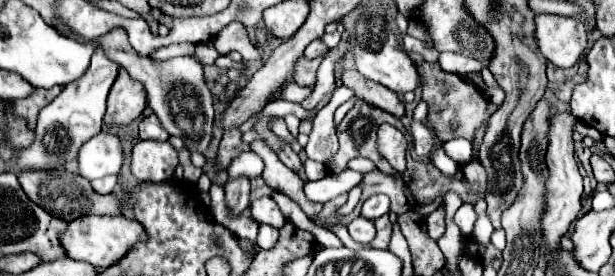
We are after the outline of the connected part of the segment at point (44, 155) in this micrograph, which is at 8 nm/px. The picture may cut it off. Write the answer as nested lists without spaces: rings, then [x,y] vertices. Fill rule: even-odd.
[[[101,49],[93,53],[89,71],[73,81],[71,85],[65,85],[63,91],[45,107],[41,109],[37,117],[35,127],[35,141],[17,153],[17,169],[23,171],[51,171],[51,169],[65,169],[67,163],[77,159],[77,153],[85,141],[101,133],[101,121],[105,115],[105,99],[109,95],[109,89],[117,77],[119,65],[109,61]]]

